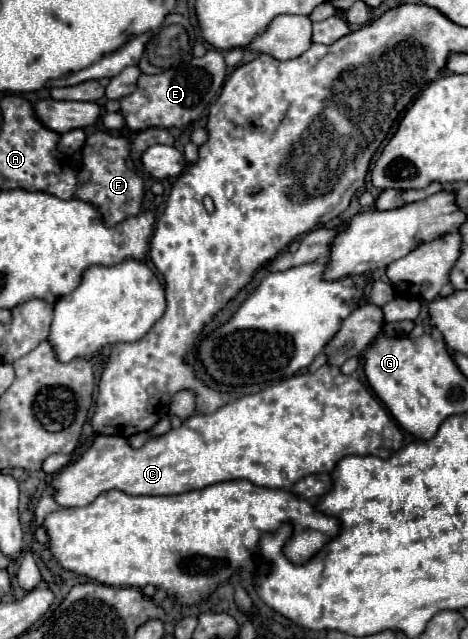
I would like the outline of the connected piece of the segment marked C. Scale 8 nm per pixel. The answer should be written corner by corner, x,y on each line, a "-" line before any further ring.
322,365
316,373
298,373
298,375
292,375
280,383
274,383
270,387
266,387
264,391
260,393
254,393
254,395
244,395
232,403
226,403
224,407
220,407
216,413
212,415
192,415
188,417
180,429
170,429
168,433
164,435
150,435
148,441
140,447
140,449
134,449
130,447
122,437
108,437
108,435
98,435
94,445
74,463
70,463
68,467
64,467
60,473
56,473
50,481
50,487
54,487
54,501
60,505
60,507
82,507
82,505
88,505
92,503
100,493
104,491
110,491
110,489
118,489
118,491
124,491
128,495
178,495
178,493
186,493
186,491
192,491
192,489
202,489
202,487
208,487
212,483
220,483
220,481
232,481
232,479
246,479
258,487
270,487
270,489
292,489
292,485
296,481
300,481
302,477
306,475
316,475
316,473
332,473
334,467
338,465
340,459
348,457
348,455
374,455
374,457
380,457
380,459
388,459
390,455
394,455
396,451
400,451
402,447
402,431
398,429
398,425
388,417
386,409
380,405
380,401
372,395
372,391
358,379
350,377
350,375
344,375
340,371
340,367
336,365

